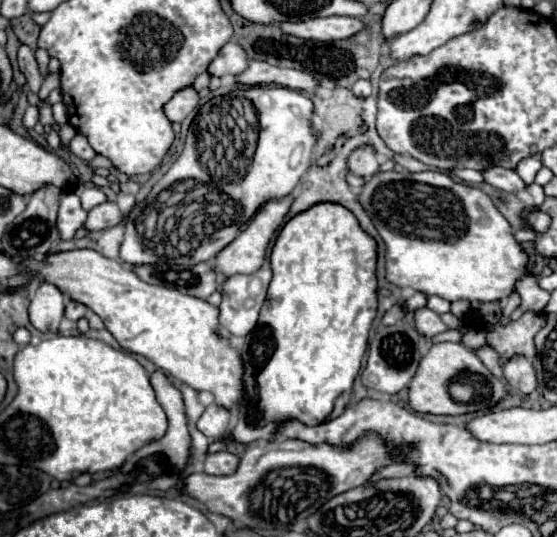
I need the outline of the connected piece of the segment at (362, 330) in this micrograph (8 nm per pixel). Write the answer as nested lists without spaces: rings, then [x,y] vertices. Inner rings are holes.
[[[318,203],[290,219],[278,235],[270,263],[274,277],[260,311],[258,327],[244,337],[240,351],[244,363],[244,393],[238,405],[238,421],[226,437],[212,443],[218,445],[218,451],[226,449],[226,441],[252,445],[262,439],[276,439],[280,425],[294,419],[312,427],[340,415],[350,403],[352,385],[360,373],[362,357],[368,347],[368,333],[378,305],[374,275],[376,243],[362,231],[358,219],[348,209],[334,203]]]

